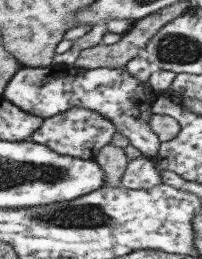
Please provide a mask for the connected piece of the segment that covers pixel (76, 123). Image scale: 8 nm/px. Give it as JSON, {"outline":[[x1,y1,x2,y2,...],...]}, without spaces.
{"outline":[[75,106,61,114,45,119,42,126,31,134,29,140,39,144,46,144,51,150,63,156,93,160,103,146,111,142,115,133,115,125,107,120,105,116,89,108]]}

